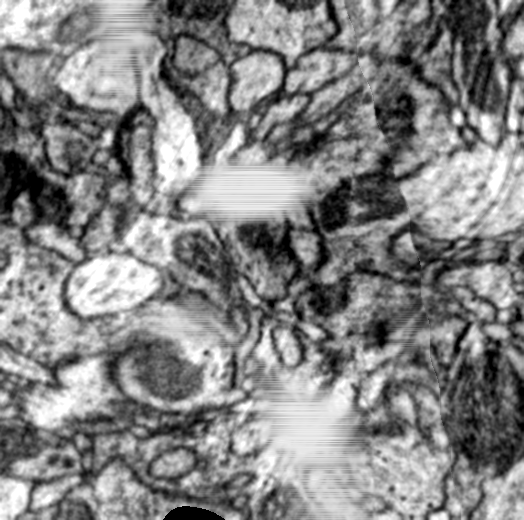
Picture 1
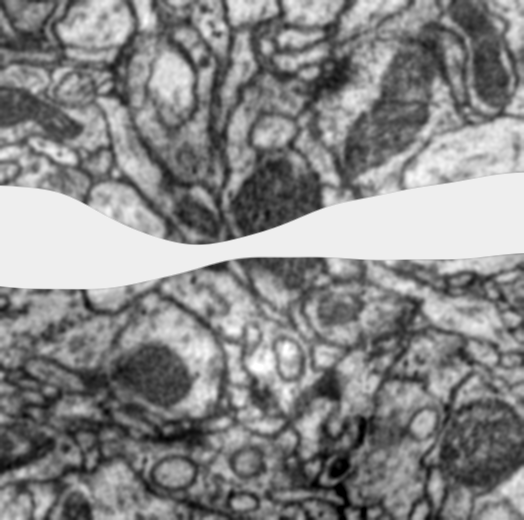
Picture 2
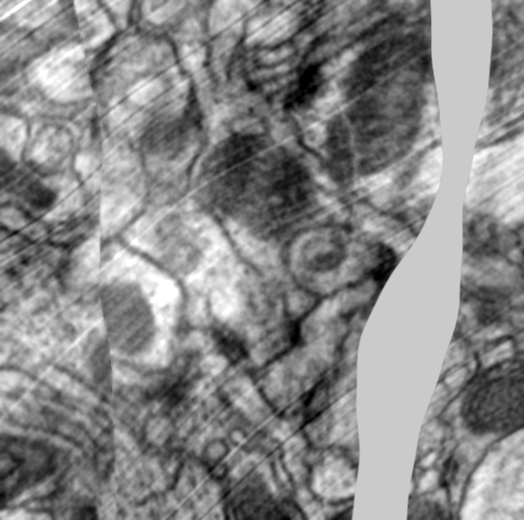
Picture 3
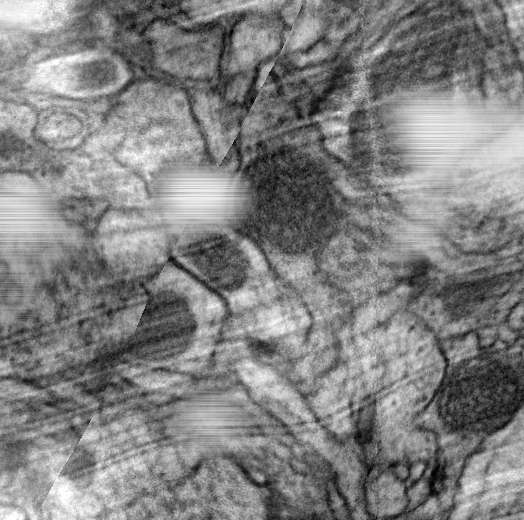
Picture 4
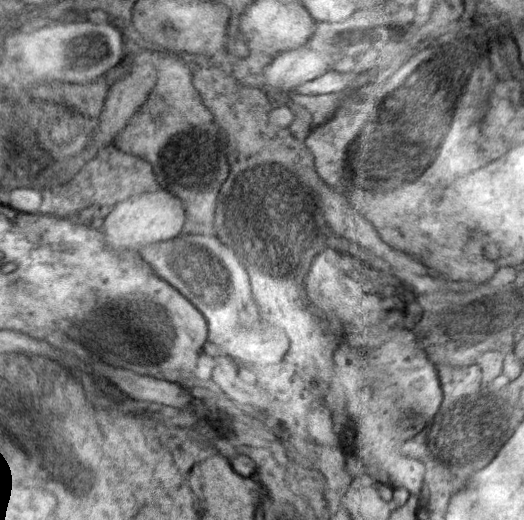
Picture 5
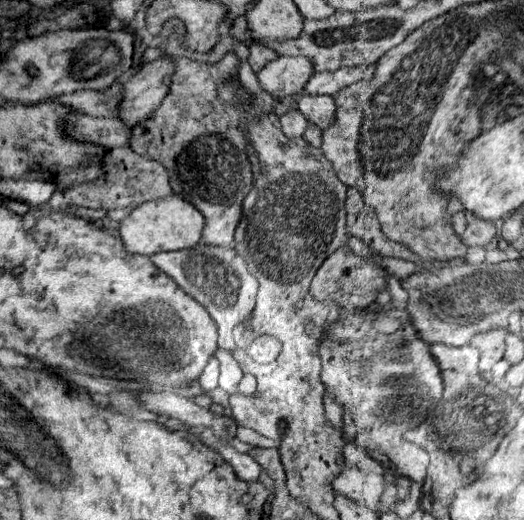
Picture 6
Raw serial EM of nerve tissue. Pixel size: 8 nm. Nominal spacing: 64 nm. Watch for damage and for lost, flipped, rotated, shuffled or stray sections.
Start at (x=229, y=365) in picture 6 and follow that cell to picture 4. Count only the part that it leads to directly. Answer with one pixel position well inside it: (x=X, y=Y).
(x=271, y=390)

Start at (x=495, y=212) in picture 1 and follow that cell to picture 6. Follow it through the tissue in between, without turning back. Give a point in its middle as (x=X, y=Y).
(x=523, y=156)

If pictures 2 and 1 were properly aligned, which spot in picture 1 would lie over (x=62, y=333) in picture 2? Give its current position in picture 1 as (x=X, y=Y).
(x=41, y=332)

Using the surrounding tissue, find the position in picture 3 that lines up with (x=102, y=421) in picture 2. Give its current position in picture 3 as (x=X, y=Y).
(x=103, y=428)

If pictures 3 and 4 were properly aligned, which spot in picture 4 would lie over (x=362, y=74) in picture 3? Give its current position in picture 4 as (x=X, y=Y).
(x=391, y=69)

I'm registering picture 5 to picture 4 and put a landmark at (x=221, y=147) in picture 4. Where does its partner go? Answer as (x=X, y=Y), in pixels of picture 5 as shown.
(x=228, y=119)

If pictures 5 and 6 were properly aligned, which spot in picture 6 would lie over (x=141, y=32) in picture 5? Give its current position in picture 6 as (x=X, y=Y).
(x=154, y=35)

